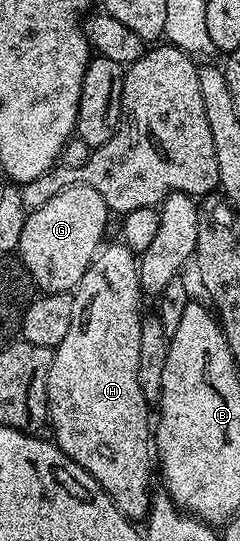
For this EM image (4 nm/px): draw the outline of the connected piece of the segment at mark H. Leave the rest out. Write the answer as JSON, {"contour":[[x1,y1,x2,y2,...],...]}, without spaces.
{"contour":[[105,244,77,283,72,298,72,318,66,339,56,346,48,372,48,421,54,443,74,463,78,463,110,495,110,499,133,523,147,518,154,488,154,449,150,444,148,400,138,387,138,343,140,342,140,266,137,254,127,245]]}

